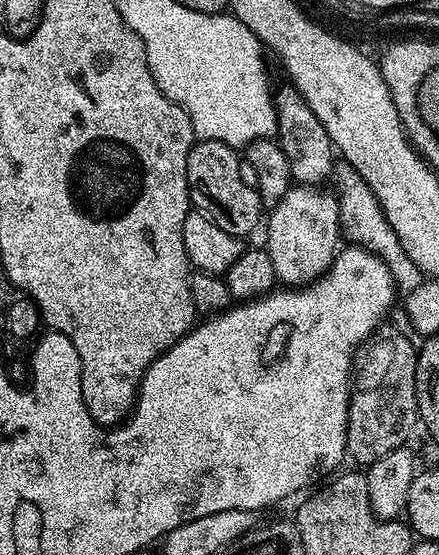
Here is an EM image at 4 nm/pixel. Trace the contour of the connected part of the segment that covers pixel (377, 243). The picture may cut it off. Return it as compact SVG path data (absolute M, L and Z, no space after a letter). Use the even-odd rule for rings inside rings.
M347 164L341 165L338 170L338 178L339 174L340 229L343 237L349 243L362 246L372 254L378 255L388 265L388 270L391 272L393 279L401 287L411 287L418 278L417 268L408 255L405 254L398 236L392 229L391 224L386 220L386 216L382 212L382 208L378 204L374 192L368 187L366 180L362 180L362 176L353 166Z

